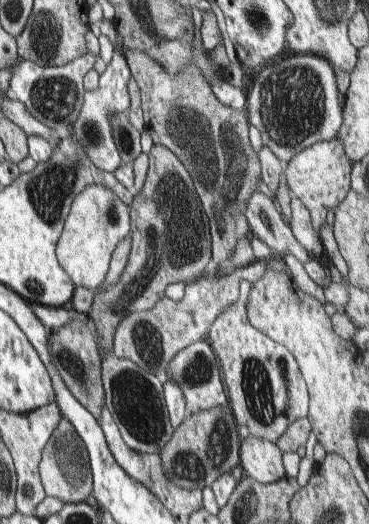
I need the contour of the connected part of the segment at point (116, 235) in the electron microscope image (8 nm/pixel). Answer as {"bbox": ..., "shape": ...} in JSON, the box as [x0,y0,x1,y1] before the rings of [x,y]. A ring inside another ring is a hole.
{"bbox":[56,184,131,292],"shape":[[[94,184],[86,186],[83,192],[77,194],[72,202],[68,217],[63,225],[63,231],[56,247],[56,256],[75,287],[82,286],[95,292],[105,282],[109,272],[109,264],[121,240],[131,234],[129,206],[120,202],[118,195],[106,186]]]}

